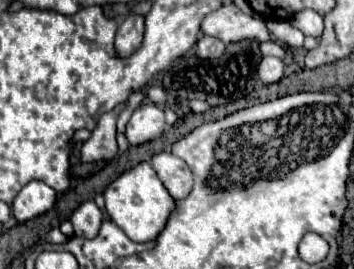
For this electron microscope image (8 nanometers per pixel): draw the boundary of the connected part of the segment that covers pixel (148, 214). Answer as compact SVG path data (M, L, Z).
M141 162L133 166L131 170L123 172L117 180L113 180L107 190L103 192L105 196L105 210L109 218L133 240L133 242L149 242L155 240L157 234L163 230L175 200L167 192L167 188L161 184L157 178L155 170L151 168L149 162Z

